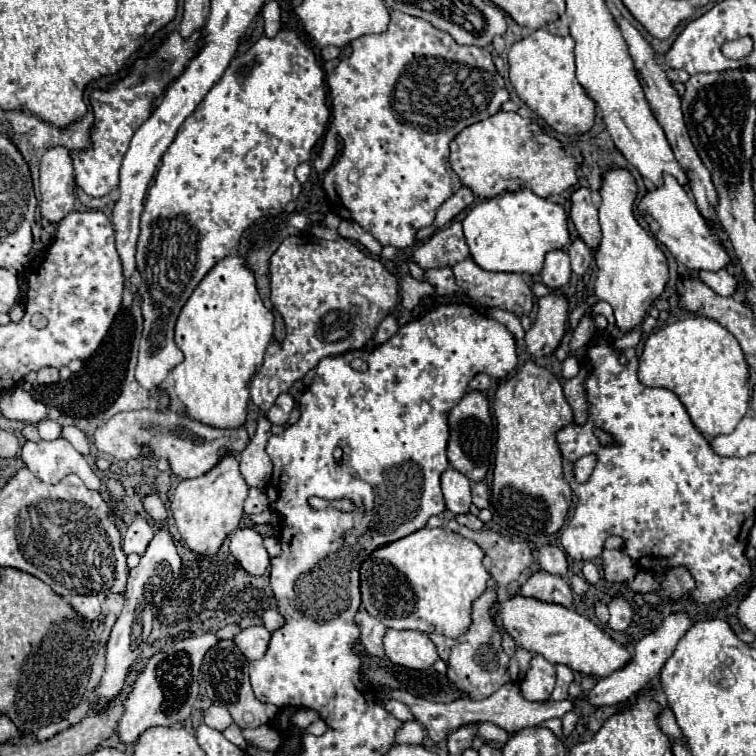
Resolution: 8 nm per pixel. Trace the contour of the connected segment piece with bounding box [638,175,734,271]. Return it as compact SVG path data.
M666 175L662 187L648 191L638 209L646 217L654 237L668 247L680 265L694 271L720 271L734 261L734 255L724 241L724 233L702 217L696 199L672 175Z

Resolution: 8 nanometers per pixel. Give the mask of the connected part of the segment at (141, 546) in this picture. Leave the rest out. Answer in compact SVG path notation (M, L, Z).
M136 517L130 527L124 533L124 545L122 549L130 555L130 553L138 553L142 555L150 543L150 539L154 537L154 527L148 519L144 517Z

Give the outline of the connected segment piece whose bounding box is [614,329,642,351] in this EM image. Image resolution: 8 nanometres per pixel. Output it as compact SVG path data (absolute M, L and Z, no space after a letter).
M632 329L632 331L624 333L622 339L614 339L614 347L618 347L618 351L622 351L622 349L628 349L632 345L638 345L640 341L642 341L642 335L636 329Z

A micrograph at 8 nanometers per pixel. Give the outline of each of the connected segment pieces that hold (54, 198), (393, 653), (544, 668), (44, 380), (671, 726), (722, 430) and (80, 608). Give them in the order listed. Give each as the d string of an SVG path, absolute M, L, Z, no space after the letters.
M66 147L48 149L40 161L40 213L50 223L62 221L74 211L74 179L72 157Z
M388 629L384 635L386 657L408 669L428 669L438 661L438 651L432 639L420 631Z
M532 655L530 667L524 679L518 683L524 699L528 701L548 701L554 685L556 685L556 667L554 663L546 661L542 655Z
M44 367L38 371L38 383L42 383L42 385L56 383L58 379L60 379L60 375L58 375L58 369L54 369L54 367Z
M664 709L664 711L660 713L658 723L660 723L660 729L662 729L668 737L672 737L672 739L684 739L680 727L678 727L676 721L674 721L674 713L672 713L670 709Z
M688 317L652 333L640 355L638 379L646 387L674 391L684 403L692 423L710 439L732 433L746 415L752 397L748 363L740 343L728 329L708 317Z
M76 595L70 597L68 603L72 609L88 621L96 621L100 617L100 599L96 595Z

